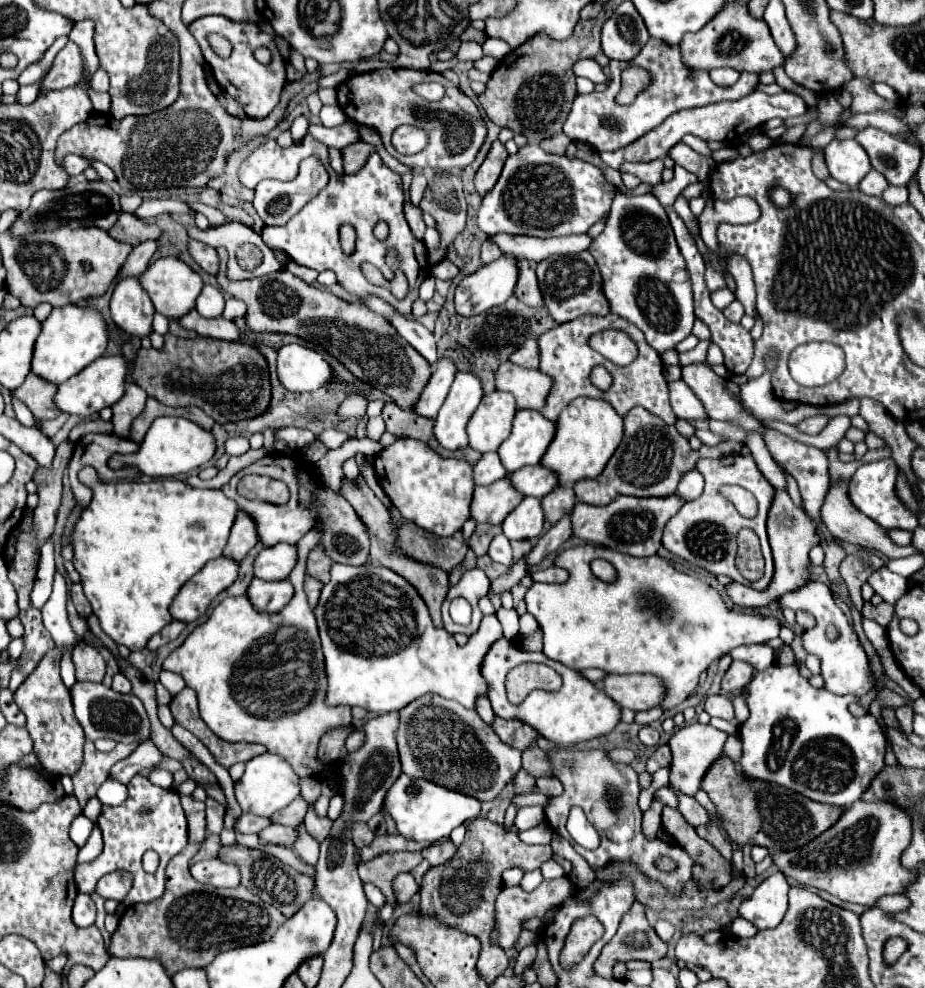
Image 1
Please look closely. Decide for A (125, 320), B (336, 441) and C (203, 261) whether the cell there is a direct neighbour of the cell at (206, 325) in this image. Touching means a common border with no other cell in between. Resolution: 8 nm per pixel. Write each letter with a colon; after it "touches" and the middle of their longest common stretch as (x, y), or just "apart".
A: apart
B: apart
C: apart

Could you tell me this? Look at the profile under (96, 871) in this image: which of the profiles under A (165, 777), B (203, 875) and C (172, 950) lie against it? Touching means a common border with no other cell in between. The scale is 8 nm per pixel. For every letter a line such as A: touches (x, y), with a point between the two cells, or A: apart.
A: touches (156, 784)
B: apart
C: touches (164, 880)

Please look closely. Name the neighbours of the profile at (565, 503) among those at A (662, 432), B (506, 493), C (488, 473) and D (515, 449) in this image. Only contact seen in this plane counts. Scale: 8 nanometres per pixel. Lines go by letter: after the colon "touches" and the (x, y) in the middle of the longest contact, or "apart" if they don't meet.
A: touches (574, 493)
B: apart
C: apart
D: apart

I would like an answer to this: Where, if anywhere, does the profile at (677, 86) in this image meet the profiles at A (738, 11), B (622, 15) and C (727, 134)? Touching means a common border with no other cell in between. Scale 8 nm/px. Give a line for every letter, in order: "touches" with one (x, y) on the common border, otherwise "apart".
A: touches (686, 65)
B: touches (634, 57)
C: touches (672, 114)

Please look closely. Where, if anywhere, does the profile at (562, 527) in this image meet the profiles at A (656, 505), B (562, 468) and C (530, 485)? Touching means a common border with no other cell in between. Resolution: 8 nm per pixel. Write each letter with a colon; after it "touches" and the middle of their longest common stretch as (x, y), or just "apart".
A: touches (571, 524)
B: apart
C: apart

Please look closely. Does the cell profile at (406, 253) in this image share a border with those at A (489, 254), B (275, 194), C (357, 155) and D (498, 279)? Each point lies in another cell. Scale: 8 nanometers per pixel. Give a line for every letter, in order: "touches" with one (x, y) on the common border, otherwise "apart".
A: apart
B: touches (305, 204)
C: touches (362, 167)
D: apart

